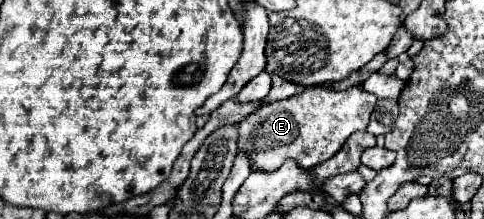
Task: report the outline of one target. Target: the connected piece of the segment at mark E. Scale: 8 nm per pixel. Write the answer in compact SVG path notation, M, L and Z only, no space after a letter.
M327 85L307 87L299 95L263 105L257 113L245 117L239 123L239 149L245 149L251 163L263 171L279 169L285 159L295 159L301 167L311 169L331 159L355 131L367 129L375 103L377 97L367 93L361 85L353 85L345 91Z

